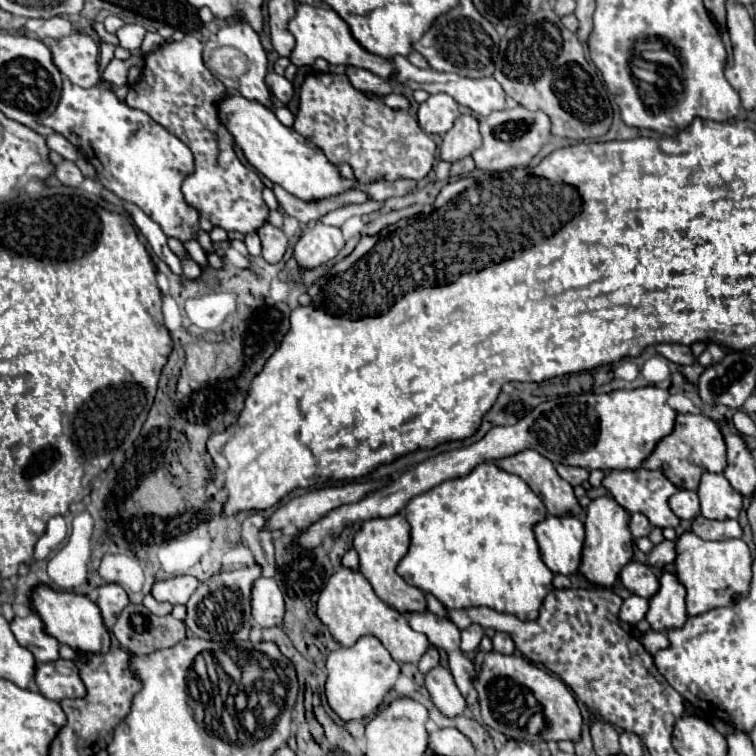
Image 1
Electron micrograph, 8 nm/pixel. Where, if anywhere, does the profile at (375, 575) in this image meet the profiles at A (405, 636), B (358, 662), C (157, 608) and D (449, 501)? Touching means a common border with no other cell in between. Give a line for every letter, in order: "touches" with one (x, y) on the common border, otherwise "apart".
A: touches (377, 595)
B: apart
C: apart
D: touches (405, 555)

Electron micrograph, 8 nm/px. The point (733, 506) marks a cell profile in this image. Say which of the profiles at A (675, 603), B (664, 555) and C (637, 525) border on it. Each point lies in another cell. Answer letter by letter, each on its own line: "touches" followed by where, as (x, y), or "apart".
A: apart
B: apart
C: apart

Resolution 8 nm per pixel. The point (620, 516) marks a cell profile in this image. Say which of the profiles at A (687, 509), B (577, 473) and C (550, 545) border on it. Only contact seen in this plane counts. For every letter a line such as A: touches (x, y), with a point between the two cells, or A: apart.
A: apart
B: apart
C: touches (582, 544)

